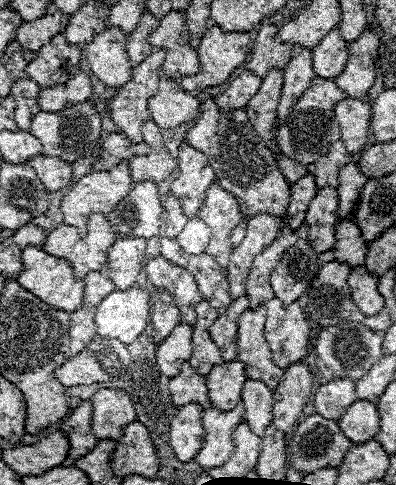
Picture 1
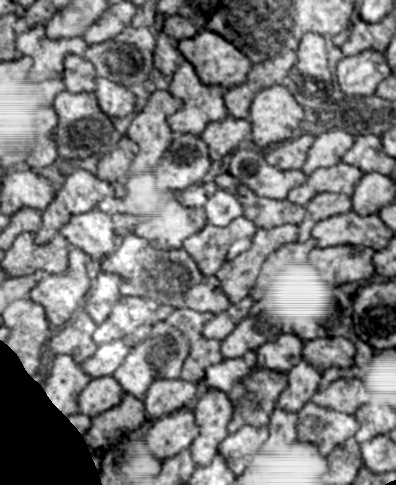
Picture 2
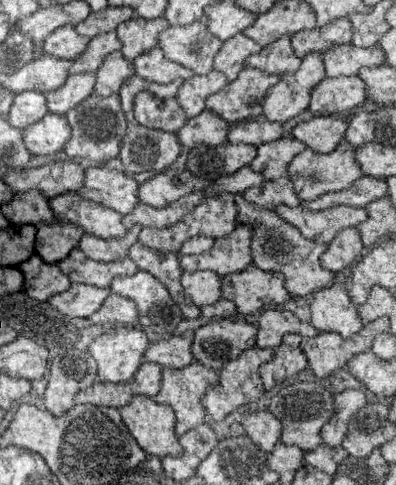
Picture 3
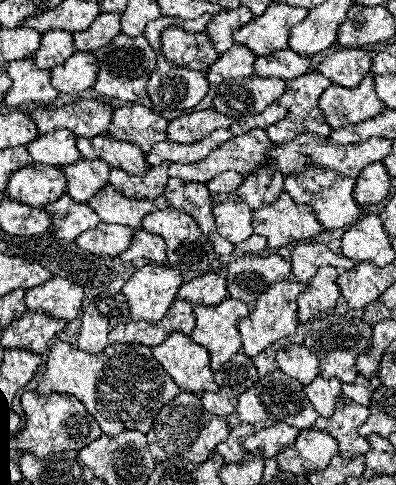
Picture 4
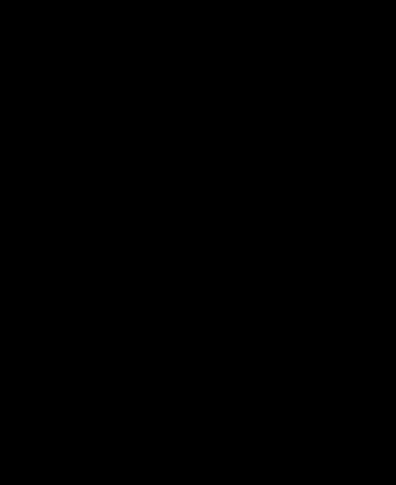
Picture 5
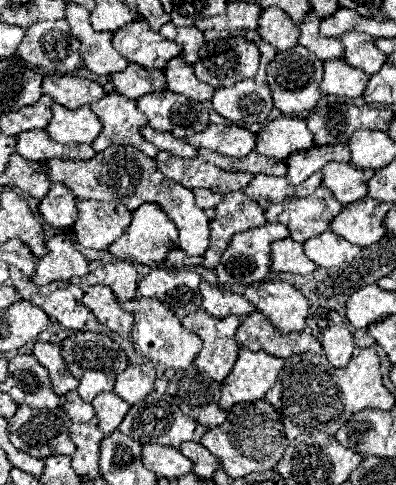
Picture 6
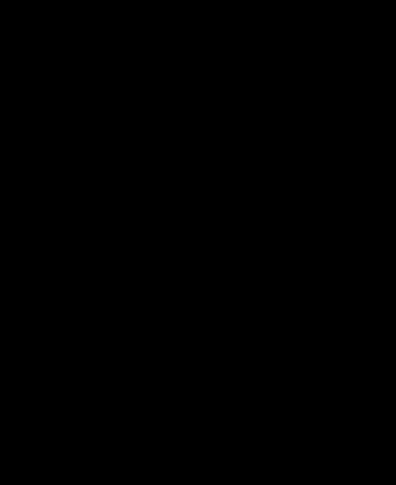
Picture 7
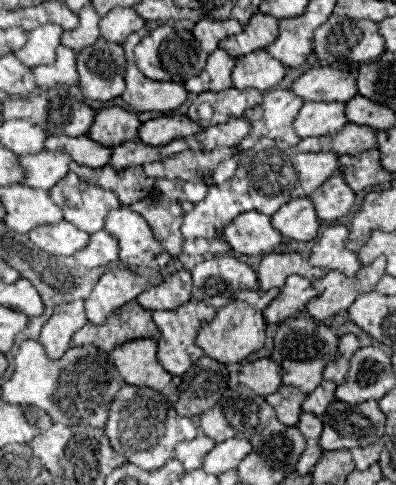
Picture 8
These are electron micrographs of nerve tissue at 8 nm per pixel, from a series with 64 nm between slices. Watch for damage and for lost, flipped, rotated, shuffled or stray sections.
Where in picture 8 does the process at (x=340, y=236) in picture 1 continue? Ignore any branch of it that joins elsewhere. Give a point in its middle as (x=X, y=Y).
(x=216, y=76)

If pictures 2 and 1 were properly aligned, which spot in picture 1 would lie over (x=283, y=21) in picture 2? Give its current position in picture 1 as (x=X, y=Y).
(x=38, y=357)

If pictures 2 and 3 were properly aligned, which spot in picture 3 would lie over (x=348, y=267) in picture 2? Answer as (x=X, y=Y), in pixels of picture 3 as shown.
(x=108, y=186)

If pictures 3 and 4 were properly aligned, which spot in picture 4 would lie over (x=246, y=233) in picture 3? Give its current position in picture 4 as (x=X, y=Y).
(x=277, y=169)

